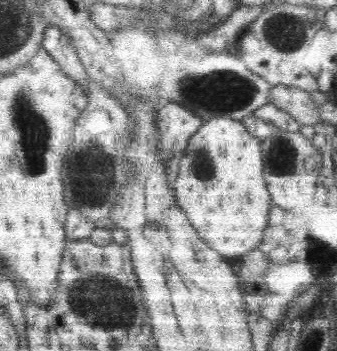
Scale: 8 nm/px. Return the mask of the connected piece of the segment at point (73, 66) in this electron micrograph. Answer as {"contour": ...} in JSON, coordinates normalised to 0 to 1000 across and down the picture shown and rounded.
{"contour":[[[145,68],[128,100],[131,137],[157,171],[184,194],[184,199],[208,214],[258,271],[264,254],[255,251],[267,219],[258,214],[243,177],[228,162],[214,114],[202,94],[187,91],[175,77]]]}

